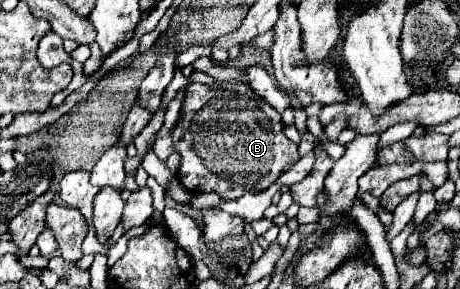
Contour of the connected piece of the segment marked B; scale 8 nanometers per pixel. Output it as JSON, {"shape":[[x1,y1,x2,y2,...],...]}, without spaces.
{"shape":[[232,81,236,87,214,87,190,83,186,89,186,103,182,109,184,119,172,133,174,151,180,155,178,179,184,189,192,193,214,191,222,199,238,199,246,191,266,191,276,179,288,171,298,159,298,145,290,141,282,131,280,113,268,105,260,95,256,95,250,85]]}

